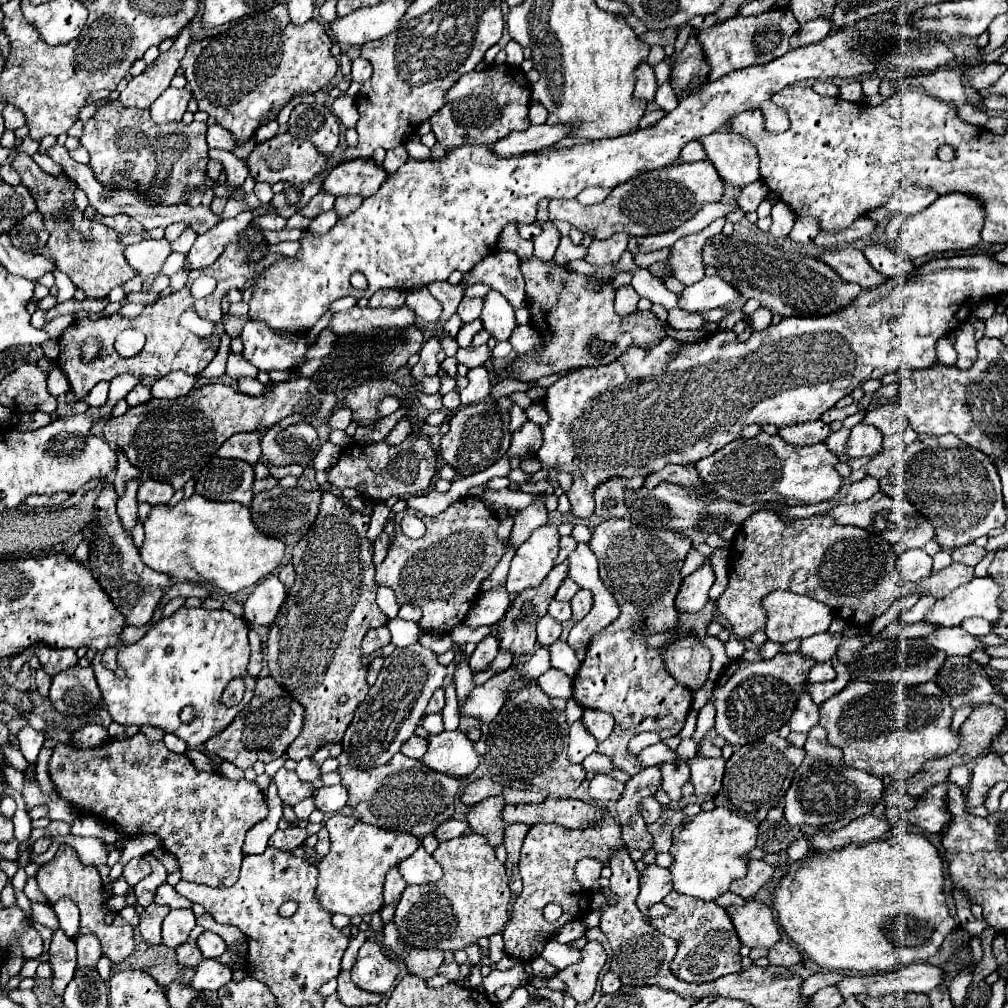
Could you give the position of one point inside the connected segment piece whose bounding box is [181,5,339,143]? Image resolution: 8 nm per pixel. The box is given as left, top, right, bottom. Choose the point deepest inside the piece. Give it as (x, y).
(255, 67)

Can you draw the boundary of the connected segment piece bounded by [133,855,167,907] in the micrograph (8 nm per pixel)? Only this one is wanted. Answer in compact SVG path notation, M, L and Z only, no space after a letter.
M145 855L145 861L151 865L153 871L133 887L135 895L137 895L137 901L139 901L141 907L149 907L153 903L157 887L161 883L165 883L165 879L167 879L167 871L165 871L165 867L157 859L153 859L151 855Z

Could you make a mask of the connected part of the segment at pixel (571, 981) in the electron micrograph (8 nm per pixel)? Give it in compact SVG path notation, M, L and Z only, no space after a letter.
M589 941L581 953L581 963L575 963L559 973L559 977L567 983L565 993L571 995L577 1003L585 1003L591 999L597 985L597 977L607 961L607 953L603 951L603 945L599 945L597 941Z

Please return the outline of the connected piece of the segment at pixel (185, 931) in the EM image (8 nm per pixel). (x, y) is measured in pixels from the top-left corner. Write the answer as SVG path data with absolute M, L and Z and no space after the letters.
M171 909L163 921L163 943L167 947L177 947L189 939L195 927L195 913L191 909Z

